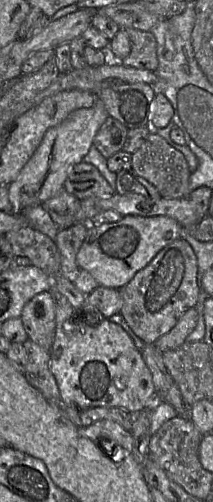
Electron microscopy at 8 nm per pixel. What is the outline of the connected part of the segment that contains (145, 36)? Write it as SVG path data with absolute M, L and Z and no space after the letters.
M124 28L131 42L131 51L121 63L128 67L155 71L158 67L157 42L151 31Z

